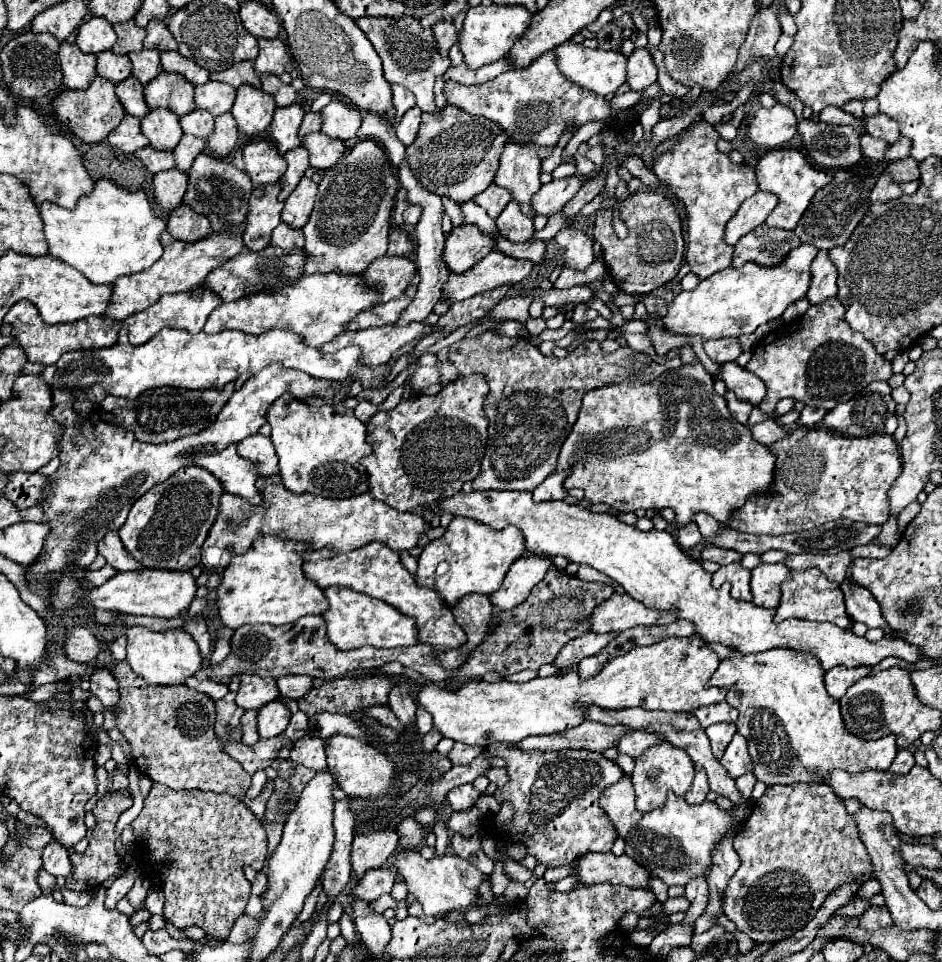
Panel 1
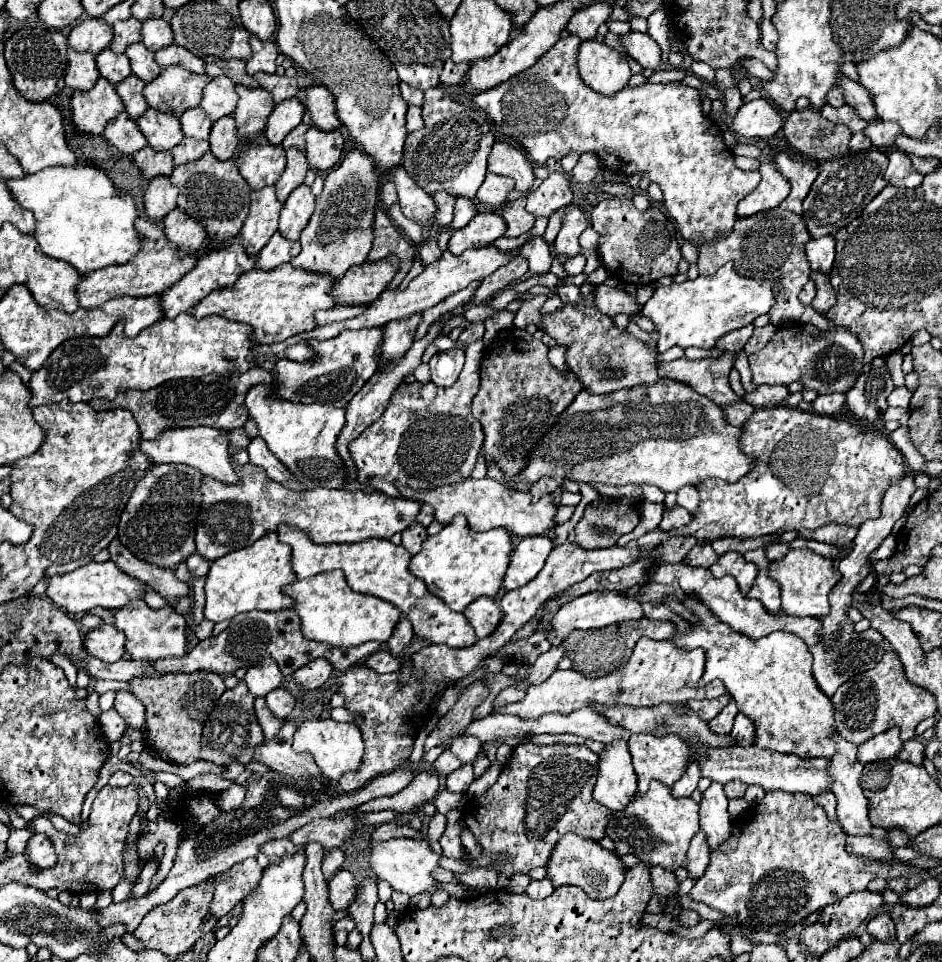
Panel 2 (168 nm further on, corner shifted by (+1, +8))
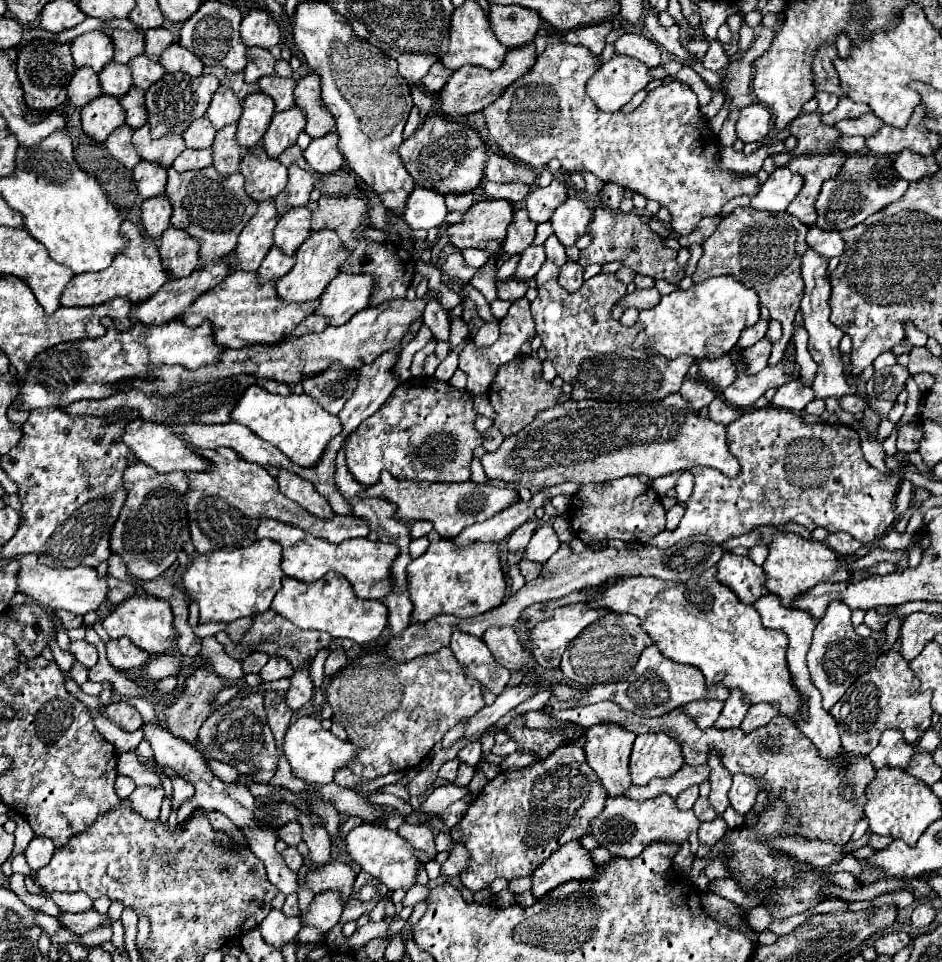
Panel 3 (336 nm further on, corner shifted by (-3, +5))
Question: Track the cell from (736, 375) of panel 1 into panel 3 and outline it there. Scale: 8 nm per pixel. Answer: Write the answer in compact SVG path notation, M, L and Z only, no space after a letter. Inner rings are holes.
M792 380L792 382L788 382L776 390L776 394L772 398L772 406L800 412L800 410L804 410L804 406L810 400L814 400L812 388L802 386L798 380Z

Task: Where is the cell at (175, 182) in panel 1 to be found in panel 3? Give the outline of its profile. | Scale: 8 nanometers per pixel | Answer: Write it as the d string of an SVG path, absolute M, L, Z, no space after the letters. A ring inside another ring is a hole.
M166 196L148 198L142 204L142 224L146 232L154 238L160 238L162 232L170 226L172 216L172 202Z

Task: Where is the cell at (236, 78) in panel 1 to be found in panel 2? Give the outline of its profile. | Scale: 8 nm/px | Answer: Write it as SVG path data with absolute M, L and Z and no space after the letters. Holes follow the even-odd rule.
M228 59L228 61L214 61L206 65L206 75L210 77L218 77L218 75L226 75L230 77L234 83L244 85L244 87L256 87L256 81L246 73L246 63L238 61L238 59Z

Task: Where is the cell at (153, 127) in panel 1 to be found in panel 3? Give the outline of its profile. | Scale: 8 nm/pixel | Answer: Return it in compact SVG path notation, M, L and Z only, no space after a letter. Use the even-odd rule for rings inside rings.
M148 124L134 130L132 140L134 140L134 144L136 144L136 148L144 160L158 162L166 168L170 168L172 160L186 148L182 136L176 136L176 134L170 134L164 138L152 138Z

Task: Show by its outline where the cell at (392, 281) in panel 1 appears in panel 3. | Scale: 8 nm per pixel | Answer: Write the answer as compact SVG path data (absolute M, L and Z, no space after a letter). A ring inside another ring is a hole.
M340 274L320 296L316 314L328 316L332 326L348 322L356 312L368 308L374 284L372 274Z

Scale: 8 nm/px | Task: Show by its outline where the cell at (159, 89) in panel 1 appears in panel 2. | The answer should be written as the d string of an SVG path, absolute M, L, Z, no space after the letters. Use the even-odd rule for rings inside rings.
M166 67L154 81L144 85L144 97L152 109L180 117L186 109L200 105L208 81L212 81L208 75L196 75L182 67Z

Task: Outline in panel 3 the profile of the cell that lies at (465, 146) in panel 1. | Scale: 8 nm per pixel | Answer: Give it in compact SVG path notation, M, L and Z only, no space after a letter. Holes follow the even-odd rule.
M432 108L424 124L400 146L402 162L414 178L414 184L442 196L472 192L484 176L484 162L488 158L486 152L486 144L472 126L464 124L462 120L446 118L436 108Z

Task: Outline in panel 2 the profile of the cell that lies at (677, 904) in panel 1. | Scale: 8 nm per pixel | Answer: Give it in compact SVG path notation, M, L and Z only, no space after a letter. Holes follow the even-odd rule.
M768 791L760 805L750 807L732 823L736 825L724 849L710 853L708 871L694 885L692 899L738 917L754 931L780 933L840 897L866 889L876 877L888 881L922 873L906 863L886 865L846 853L846 833L840 823L832 823L806 793Z

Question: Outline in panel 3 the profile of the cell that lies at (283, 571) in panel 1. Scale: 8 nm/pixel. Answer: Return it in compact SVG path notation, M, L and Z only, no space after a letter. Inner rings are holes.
M262 538L258 542L254 542L248 548L238 548L232 552L212 552L208 556L200 556L196 554L190 562L190 566L184 572L184 588L186 594L190 596L190 600L196 600L200 606L200 622L232 622L238 618L246 618L246 616L254 616L254 614L262 614L266 610L270 610L270 604L276 596L276 592L280 590L280 582L284 578L284 572L280 568L282 562L282 548L278 542L270 540L270 538Z

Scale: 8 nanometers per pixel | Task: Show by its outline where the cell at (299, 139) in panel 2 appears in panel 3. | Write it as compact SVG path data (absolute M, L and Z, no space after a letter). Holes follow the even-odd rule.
M294 144L294 146L286 148L286 150L278 156L278 160L280 160L284 166L290 166L290 164L294 164L300 156L302 156L302 148L300 148L298 144Z

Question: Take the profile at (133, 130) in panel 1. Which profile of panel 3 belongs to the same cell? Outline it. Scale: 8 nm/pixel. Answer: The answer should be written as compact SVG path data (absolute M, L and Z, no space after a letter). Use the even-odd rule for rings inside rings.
M122 124L104 142L104 146L110 150L110 154L120 164L124 164L126 168L134 168L142 160L140 154L138 154L138 150L136 150L136 146L132 144L132 134L134 134L134 130L128 128L126 124Z

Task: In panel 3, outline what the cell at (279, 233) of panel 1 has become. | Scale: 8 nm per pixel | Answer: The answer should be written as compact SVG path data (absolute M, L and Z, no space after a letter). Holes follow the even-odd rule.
M272 246L270 252L266 254L266 258L262 260L258 274L260 274L260 282L272 280L272 278L280 278L284 276L288 270L292 270L292 264L296 262L296 256L288 256L284 252L280 252L280 248Z

